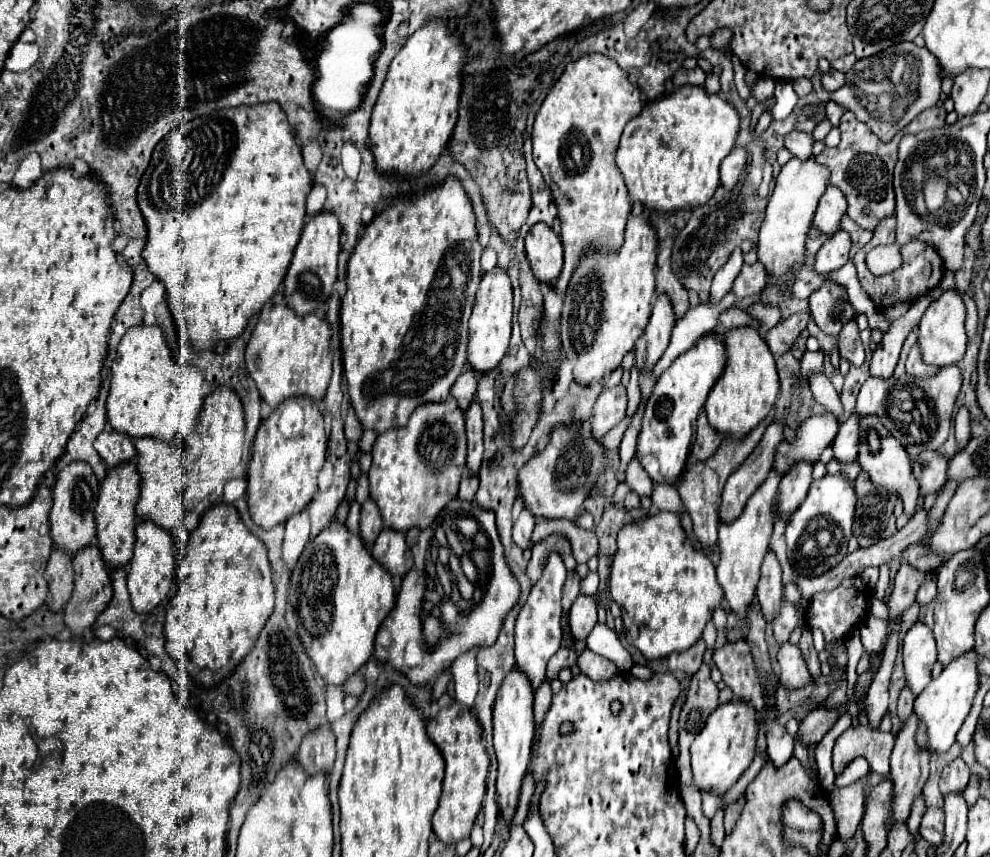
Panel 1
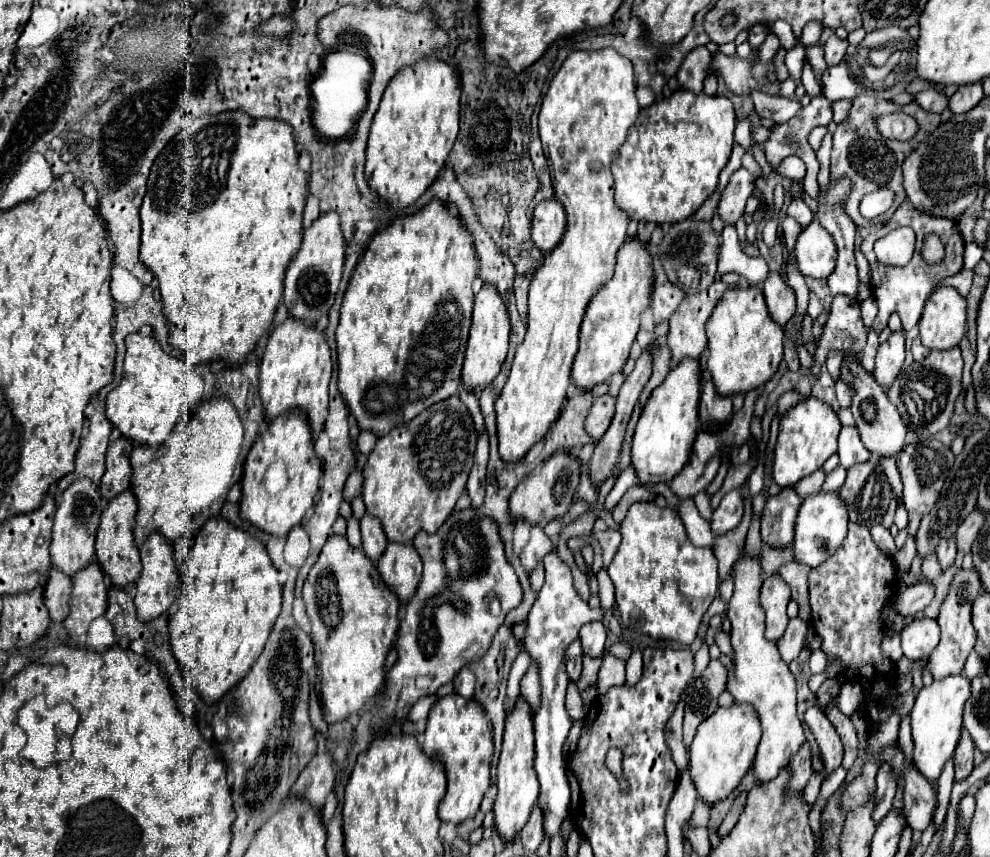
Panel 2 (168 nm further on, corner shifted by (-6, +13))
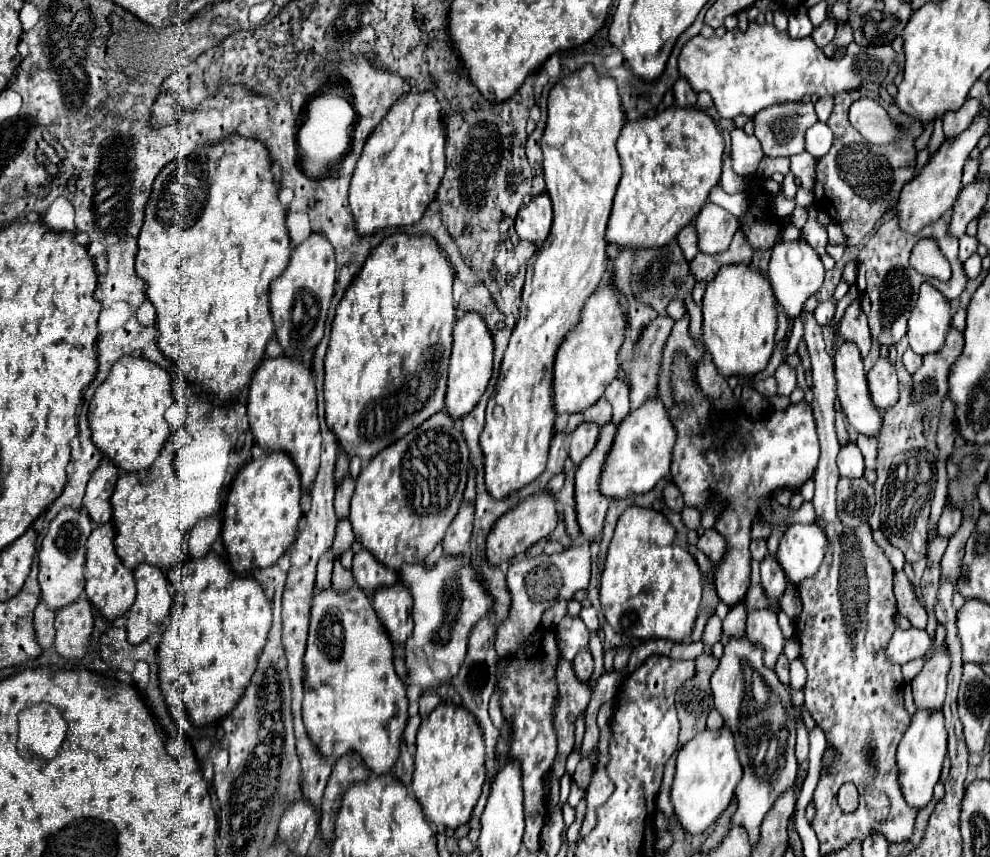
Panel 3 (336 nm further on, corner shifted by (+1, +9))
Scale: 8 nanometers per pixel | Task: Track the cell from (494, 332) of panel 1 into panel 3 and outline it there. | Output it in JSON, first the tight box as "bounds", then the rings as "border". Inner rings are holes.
{"bounds":[445,314,493,420],"border":[[[477,314],[461,316],[453,328],[453,348],[445,394],[445,410],[453,420],[467,416],[479,404],[491,380],[491,368],[493,368],[493,338],[489,336],[489,328],[485,328],[485,320],[481,320],[481,316]]]}

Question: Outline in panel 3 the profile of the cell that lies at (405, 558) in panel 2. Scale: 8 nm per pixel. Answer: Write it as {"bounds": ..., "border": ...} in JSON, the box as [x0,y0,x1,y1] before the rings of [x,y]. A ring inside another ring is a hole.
{"bounds":[373,580,413,646],"border":[[[399,580],[393,588],[381,588],[373,596],[373,608],[385,624],[385,632],[389,634],[393,644],[405,646],[405,642],[413,634],[413,618],[411,618],[413,600],[409,596],[409,588]]]}

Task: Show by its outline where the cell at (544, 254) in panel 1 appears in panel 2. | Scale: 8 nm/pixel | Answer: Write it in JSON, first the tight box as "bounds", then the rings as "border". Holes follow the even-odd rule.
{"bounds":[532,200,566,252],"border":[[[558,200],[540,202],[532,214],[532,240],[542,252],[552,252],[564,238],[566,216]]]}

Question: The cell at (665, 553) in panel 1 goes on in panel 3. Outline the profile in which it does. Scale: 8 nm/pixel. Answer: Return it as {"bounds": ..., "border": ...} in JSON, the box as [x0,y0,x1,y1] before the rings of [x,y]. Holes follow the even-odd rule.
{"bounds":[601,506,703,642],"border":[[[629,506],[617,520],[601,572],[601,608],[617,634],[685,642],[691,636],[703,578],[695,558],[675,544],[675,528],[655,508]]]}

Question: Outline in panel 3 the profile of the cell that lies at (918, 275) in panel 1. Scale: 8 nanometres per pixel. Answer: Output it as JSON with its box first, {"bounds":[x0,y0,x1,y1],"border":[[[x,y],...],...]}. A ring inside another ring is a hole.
{"bounds":[857,216,967,346],"border":[[[893,216],[889,222],[885,222],[869,240],[867,244],[861,248],[859,258],[857,258],[857,288],[859,288],[859,302],[863,312],[869,318],[869,328],[873,338],[883,344],[883,346],[891,346],[897,344],[905,332],[907,332],[907,320],[909,314],[917,302],[917,294],[919,294],[919,286],[931,278],[921,276],[919,272],[915,272],[913,268],[909,268],[909,256],[913,246],[921,240],[921,238],[933,238],[939,246],[939,250],[945,254],[945,258],[949,260],[949,264],[953,266],[953,276],[947,282],[935,280],[935,288],[947,298],[959,298],[961,292],[965,290],[967,284],[967,276],[963,272],[963,266],[957,262],[957,238],[947,236],[947,224],[943,220],[937,220],[929,226],[925,226],[919,234],[907,234],[899,230],[897,224],[897,216]],[[883,314],[889,314],[893,318],[893,326],[891,328],[883,328],[881,326],[881,318]]]}

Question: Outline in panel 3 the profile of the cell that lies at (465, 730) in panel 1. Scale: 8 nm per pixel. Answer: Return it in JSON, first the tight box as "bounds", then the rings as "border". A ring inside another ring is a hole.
{"bounds":[411,702,485,828],"border":[[[441,702],[423,718],[417,734],[415,774],[411,792],[421,802],[425,818],[435,826],[457,828],[471,820],[471,812],[485,782],[485,746],[475,716],[451,702]]]}

